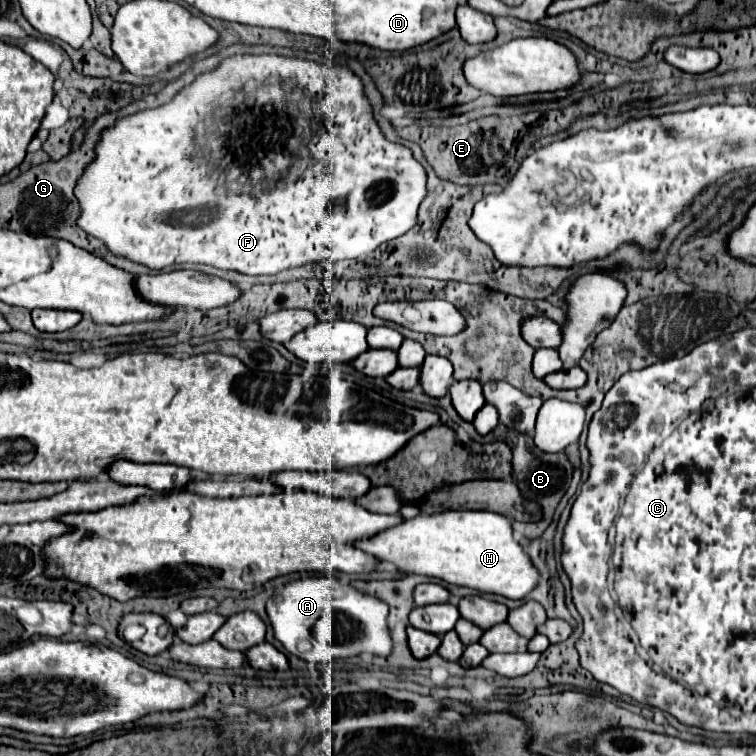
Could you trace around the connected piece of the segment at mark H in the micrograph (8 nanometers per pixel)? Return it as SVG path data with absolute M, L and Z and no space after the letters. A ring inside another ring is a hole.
M446 510L438 514L418 514L366 540L358 540L354 546L376 560L392 562L402 574L432 576L454 586L500 594L512 600L520 600L538 584L536 568L532 568L524 548L512 538L510 518L494 512Z

